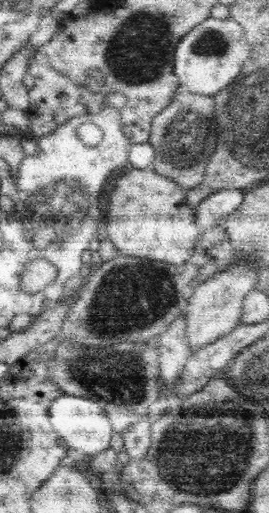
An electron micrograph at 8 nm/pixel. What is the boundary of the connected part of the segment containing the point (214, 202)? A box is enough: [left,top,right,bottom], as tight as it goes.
[194,189,245,230]

